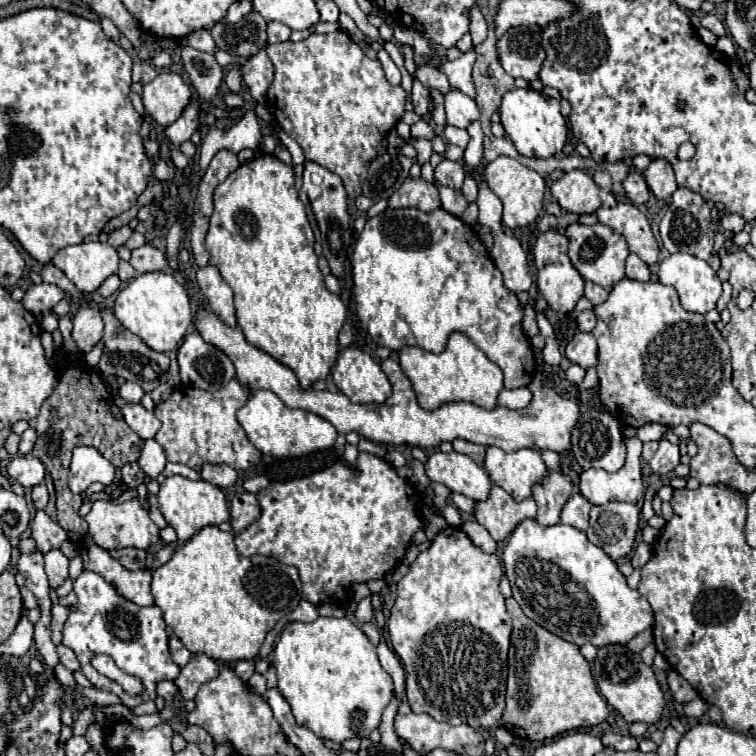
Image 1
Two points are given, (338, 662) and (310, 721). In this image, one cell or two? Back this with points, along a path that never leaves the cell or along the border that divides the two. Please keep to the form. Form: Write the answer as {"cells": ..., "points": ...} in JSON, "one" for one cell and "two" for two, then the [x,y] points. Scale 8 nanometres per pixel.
{"cells":"one","points":[[323,667],[311,687]]}

